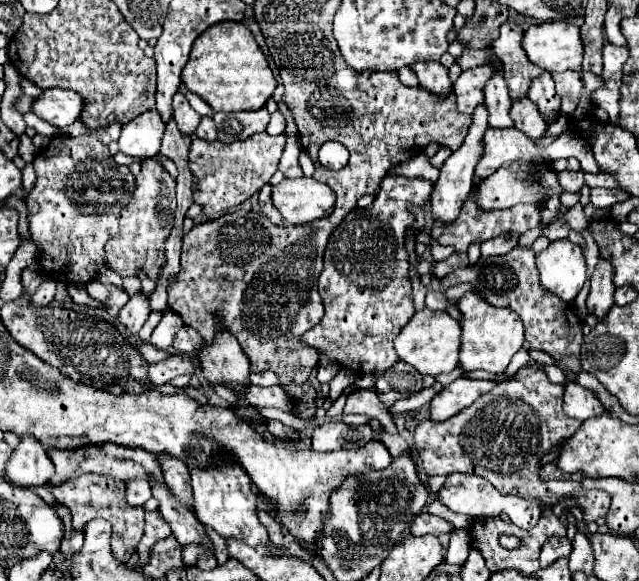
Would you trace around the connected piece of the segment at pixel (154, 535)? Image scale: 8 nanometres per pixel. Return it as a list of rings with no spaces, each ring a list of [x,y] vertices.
[[[146,513],[144,535],[142,535],[140,545],[138,545],[138,549],[136,549],[138,559],[140,559],[140,565],[146,563],[146,557],[150,555],[150,547],[152,547],[158,539],[168,537],[170,533],[172,533],[172,531],[170,531],[170,527],[166,525],[166,521],[162,521],[162,515],[160,515],[160,513]]]

